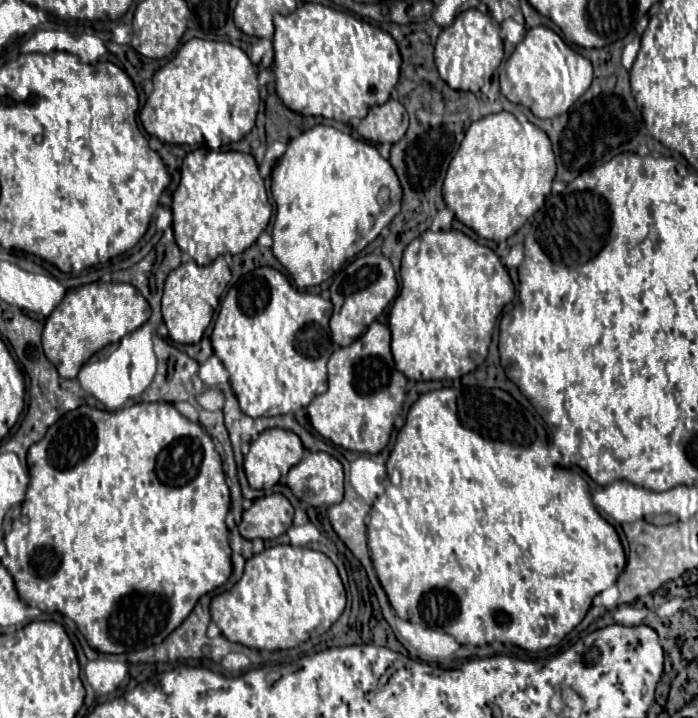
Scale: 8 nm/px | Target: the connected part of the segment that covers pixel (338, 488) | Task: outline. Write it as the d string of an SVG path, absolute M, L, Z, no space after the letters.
M310 452L286 476L290 490L312 506L338 504L344 498L342 464L326 452Z

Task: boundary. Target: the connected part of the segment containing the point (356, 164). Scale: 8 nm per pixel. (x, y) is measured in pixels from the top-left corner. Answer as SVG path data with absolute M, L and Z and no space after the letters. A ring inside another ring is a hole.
M318 124L298 138L290 140L286 154L277 162L271 174L271 196L275 205L272 226L272 252L282 262L282 266L292 274L296 286L308 288L328 280L338 272L348 260L362 252L370 242L378 238L382 228L386 228L392 218L400 212L402 188L392 164L380 156L380 152L350 134L344 134L332 126ZM388 190L388 198L380 200L380 192Z

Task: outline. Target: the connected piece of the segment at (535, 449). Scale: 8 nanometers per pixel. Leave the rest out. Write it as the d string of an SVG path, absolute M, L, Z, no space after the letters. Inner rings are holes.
M442 388L422 394L412 404L406 416L406 424L400 430L386 462L392 485L386 488L380 498L376 498L368 514L368 548L374 562L374 570L382 588L388 594L394 612L400 618L422 624L424 628L446 632L464 646L484 646L488 642L498 640L502 644L510 642L524 650L540 652L560 644L564 636L570 634L584 620L586 612L590 610L592 598L608 586L616 584L626 564L626 554L618 532L596 512L586 480L570 468L558 468L550 464L548 450L542 450L546 446L538 432L544 432L544 428L536 422L536 418L500 388ZM395 472L400 473L402 478L392 478Z

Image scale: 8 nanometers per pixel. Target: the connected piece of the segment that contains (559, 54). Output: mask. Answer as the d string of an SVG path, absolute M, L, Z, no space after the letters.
M546 26L530 28L506 60L504 68L508 80L512 82L516 102L526 106L538 118L554 118L564 114L590 88L592 82L592 64Z

